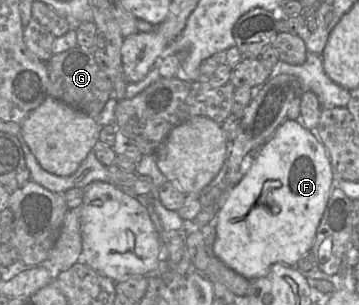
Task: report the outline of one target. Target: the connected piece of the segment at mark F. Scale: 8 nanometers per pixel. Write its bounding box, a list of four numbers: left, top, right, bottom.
[212,119,333,280]

